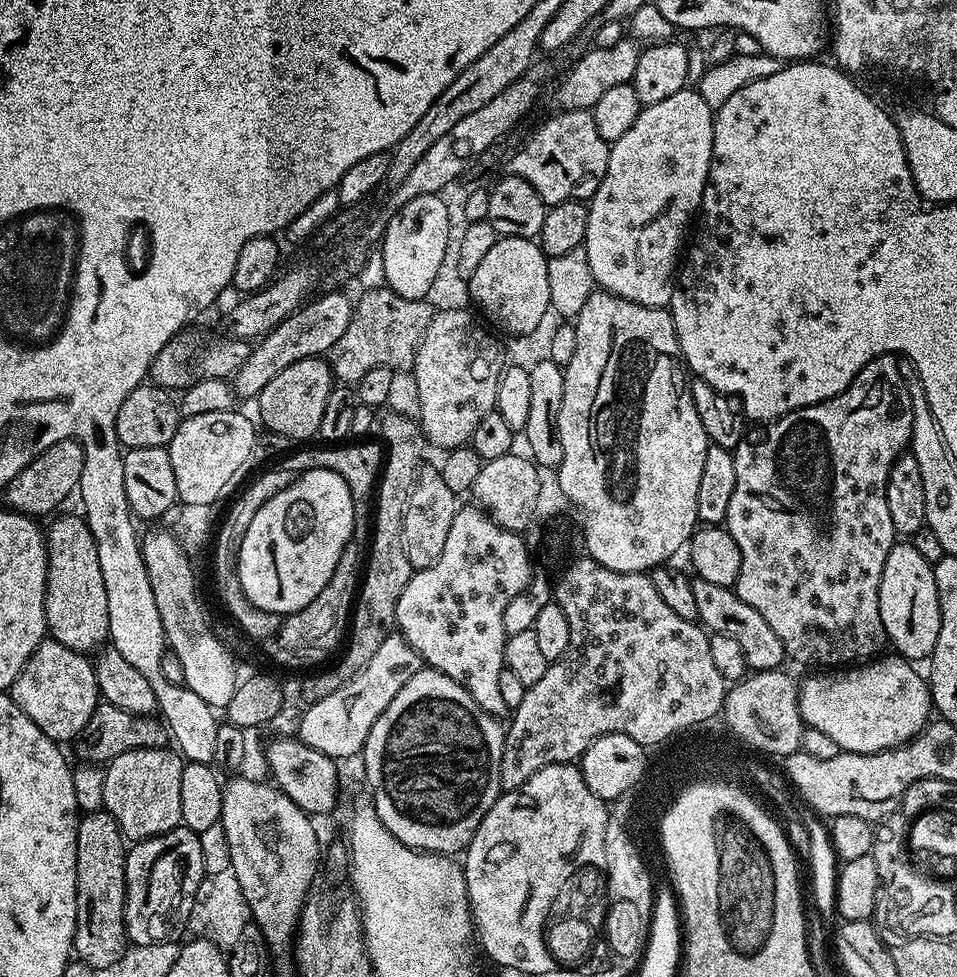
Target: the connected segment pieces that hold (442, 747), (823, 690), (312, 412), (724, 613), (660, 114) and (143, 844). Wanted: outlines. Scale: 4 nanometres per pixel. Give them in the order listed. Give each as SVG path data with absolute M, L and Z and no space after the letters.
M422 667L420 672L414 674L402 686L398 694L394 695L394 700L390 702L385 712L374 722L362 751L364 772L368 775L369 786L372 787L370 799L376 806L376 813L382 822L382 826L386 826L386 830L390 830L390 834L394 834L394 838L398 838L398 842L402 842L411 848L416 848L420 852L463 853L469 842L474 838L482 818L488 815L490 806L494 806L494 802L500 797L502 791L500 786L500 767L502 766L502 754L504 753L505 731L505 725L497 717L491 716L486 710L482 710L482 706L478 706L478 702L474 702L474 698L470 698L470 694L461 684L446 678L434 668Z
M891 655L885 660L876 658L847 670L828 670L825 676L808 676L804 681L801 679L798 684L800 717L805 725L822 730L822 734L834 738L834 742L838 742L838 746L846 752L884 752L899 744L907 744L923 728L927 728L934 712L929 681L925 677L923 680L903 656Z
M311 356L294 362L294 366L286 366L286 370L274 374L274 378L270 378L255 397L254 404L260 411L259 423L264 423L267 431L282 434L289 442L315 437L333 387L334 377L327 359Z
M699 578L691 581L694 598L697 599L697 610L699 612L699 623L703 625L709 633L725 635L734 638L742 648L745 655L747 667L752 670L776 670L780 664L786 660L786 653L782 646L782 638L770 630L770 625L766 623L766 618L754 610L754 606L746 606L742 598L738 598L732 588L714 586L714 582L706 582Z
M685 86L682 90L678 90L678 94L670 94L670 98L662 98L662 102L654 102L641 107L634 126L630 126L630 130L626 130L626 134L622 134L622 138L611 141L608 150L608 161L606 162L606 174L600 179L598 190L592 195L592 199L588 204L586 238L582 246L586 250L586 258L590 258L592 277L596 279L597 285L603 291L613 292L614 295L626 298L630 302L638 302L638 306L668 308L671 305L674 273L677 271L678 257L681 255L680 243L684 240L684 231L687 230L688 223L691 220L693 223L694 217L700 211L700 203L704 200L704 187L708 185L708 171L712 161L714 108L713 105L708 105L708 100L702 93L696 91L700 90L692 86Z
M183 826L170 830L166 834L158 834L149 840L133 843L124 857L126 866L126 902L124 903L124 921L128 931L128 939L132 944L162 943L171 941L175 932L189 923L192 915L192 904L196 891L205 878L202 858L202 842L200 833Z

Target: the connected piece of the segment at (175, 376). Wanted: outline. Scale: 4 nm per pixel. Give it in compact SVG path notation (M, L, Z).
M191 331L181 332L170 342L166 342L166 346L162 346L158 358L154 358L152 363L151 383L169 390L183 390L196 380L231 377L244 365L246 358L250 358L253 345L247 339L224 335L225 337L212 336L206 341L198 333Z

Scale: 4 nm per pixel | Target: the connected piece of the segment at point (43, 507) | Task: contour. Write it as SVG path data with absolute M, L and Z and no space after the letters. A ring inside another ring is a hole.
M63 440L54 442L38 458L34 458L24 467L7 488L3 489L3 503L11 511L23 512L25 516L41 518L47 512L55 513L60 503L68 495L75 493L79 486L79 478L82 475L84 445L78 440Z

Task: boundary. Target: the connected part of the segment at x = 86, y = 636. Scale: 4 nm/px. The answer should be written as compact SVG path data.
M57 515L52 525L46 528L48 546L48 577L46 578L46 622L47 635L62 642L75 652L92 654L108 640L108 611L106 610L106 586L102 582L102 570L98 562L98 546L87 528L87 522L79 515Z

